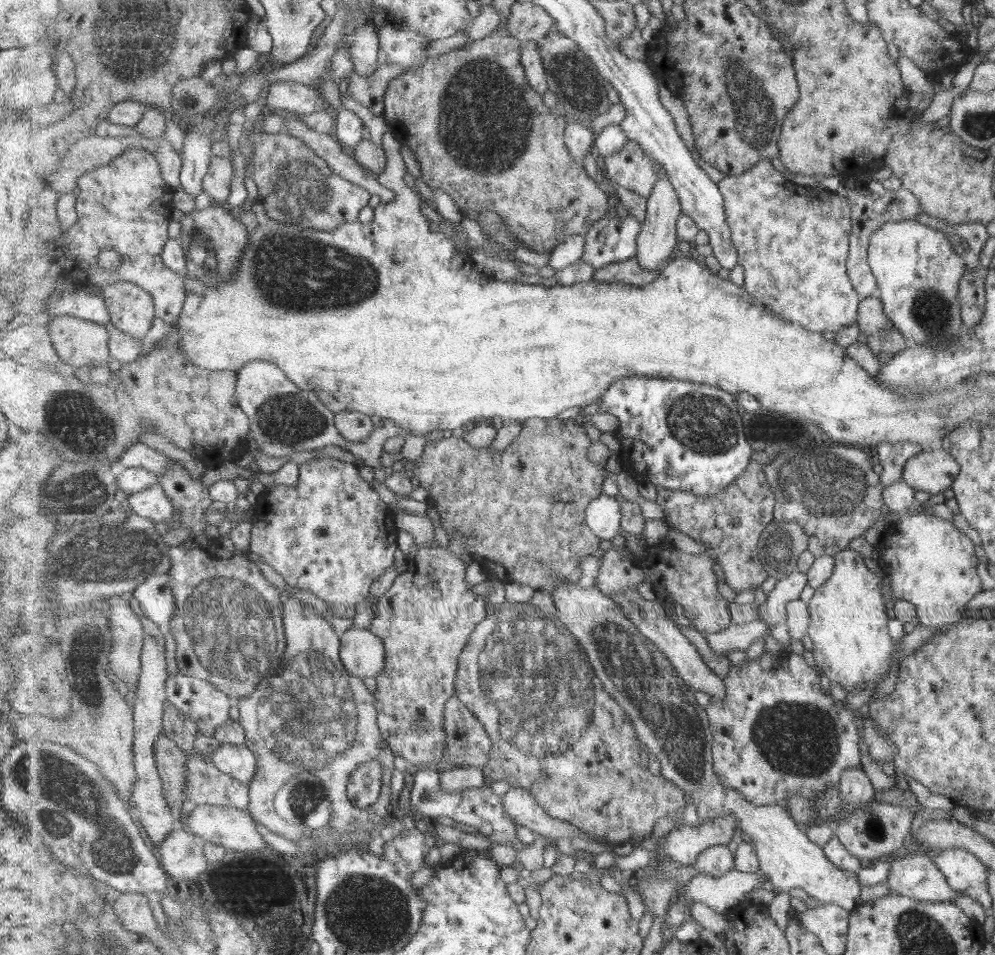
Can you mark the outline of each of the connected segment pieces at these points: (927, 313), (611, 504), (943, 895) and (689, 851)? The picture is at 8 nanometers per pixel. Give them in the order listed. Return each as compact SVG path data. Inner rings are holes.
M913 219L885 222L872 233L868 258L883 312L904 338L911 337L916 344L938 348L959 337L962 328L961 304L957 300L956 289L960 277L964 276L963 258L951 250L945 234L928 229Z
M601 495L587 507L587 525L601 539L611 540L622 529L620 497Z
M929 853L895 857L889 863L885 883L891 891L920 901L947 902L966 894L949 887L944 873L933 864Z
M727 815L700 822L696 828L683 825L675 828L668 836L658 840L663 856L669 856L685 865L693 865L703 850L733 841L738 830L738 818Z

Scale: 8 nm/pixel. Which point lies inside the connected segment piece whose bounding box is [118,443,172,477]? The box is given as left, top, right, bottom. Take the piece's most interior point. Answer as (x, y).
(141, 455)

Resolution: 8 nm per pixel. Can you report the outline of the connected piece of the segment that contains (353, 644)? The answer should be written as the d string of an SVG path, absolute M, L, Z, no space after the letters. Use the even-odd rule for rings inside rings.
M371 630L349 632L343 639L341 661L354 677L379 678L385 668L385 643Z

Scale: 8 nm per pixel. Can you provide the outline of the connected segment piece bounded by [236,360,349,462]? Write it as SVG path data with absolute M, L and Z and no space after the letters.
M255 360L237 373L237 398L243 411L249 415L250 438L253 438L260 452L288 462L293 452L319 450L329 444L347 448L349 441L335 428L335 412L318 393L306 391L293 383L279 365L267 360Z

